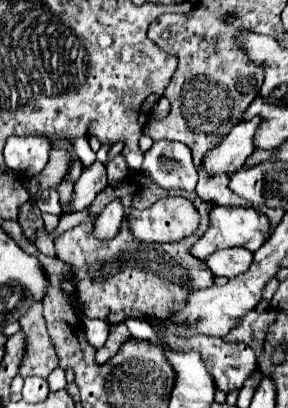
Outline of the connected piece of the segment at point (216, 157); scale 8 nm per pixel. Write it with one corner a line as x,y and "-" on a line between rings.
260,118
244,120
238,126
234,126
230,134
206,154
204,168
208,172
226,172
226,174
238,172
246,162
246,158
256,150
254,136
258,128

